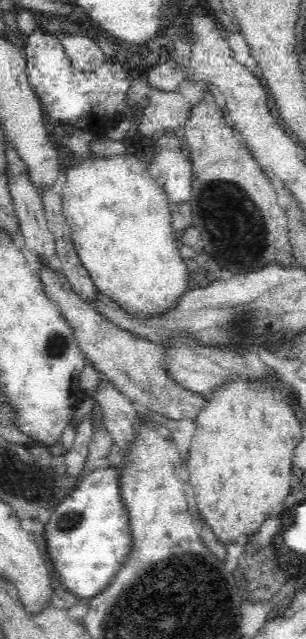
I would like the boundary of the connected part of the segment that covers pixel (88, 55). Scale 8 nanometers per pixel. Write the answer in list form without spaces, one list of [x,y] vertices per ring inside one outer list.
[[[63,35],[63,38],[59,39],[71,60],[71,68],[95,73],[105,63],[103,51],[91,40],[80,35]]]

